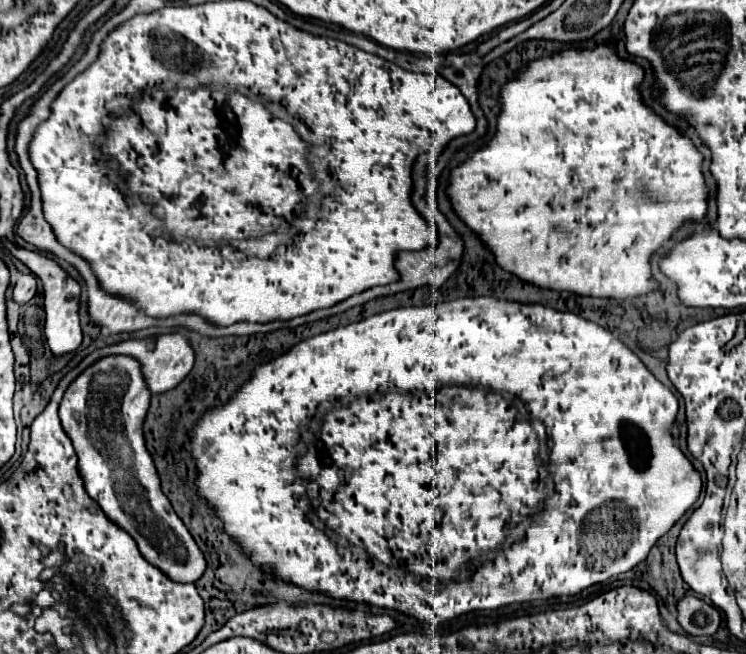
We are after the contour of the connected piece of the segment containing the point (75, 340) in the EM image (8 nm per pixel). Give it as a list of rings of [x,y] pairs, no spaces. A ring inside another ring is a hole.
[[[6,247],[6,251],[24,263],[34,277],[40,279],[42,291],[44,291],[44,339],[48,349],[52,351],[54,357],[68,355],[76,351],[82,343],[82,329],[78,321],[78,303],[80,303],[80,285],[70,279],[62,267],[48,255],[42,255],[38,251],[26,251],[26,249],[16,249],[16,247]]]

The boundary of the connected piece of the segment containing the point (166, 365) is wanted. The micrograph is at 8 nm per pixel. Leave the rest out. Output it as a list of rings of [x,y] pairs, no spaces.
[[[181,332],[159,335],[154,338],[122,341],[122,343],[110,345],[108,355],[130,355],[138,359],[138,363],[142,363],[142,375],[146,379],[146,387],[152,395],[160,395],[160,393],[174,389],[190,373],[194,365],[194,351],[188,345],[185,334]]]

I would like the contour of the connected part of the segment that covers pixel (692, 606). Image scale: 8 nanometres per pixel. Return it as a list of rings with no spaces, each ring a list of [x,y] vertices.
[[[684,597],[678,601],[678,623],[688,635],[714,635],[720,625],[720,613],[698,597]]]

